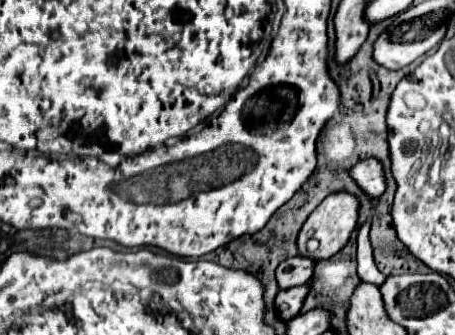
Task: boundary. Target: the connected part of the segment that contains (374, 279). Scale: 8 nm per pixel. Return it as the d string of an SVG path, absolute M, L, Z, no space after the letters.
M362 223L358 229L358 277L366 283L374 283L374 285L382 285L386 275L382 275L372 259L372 247L368 241L368 231L370 231L370 223Z

